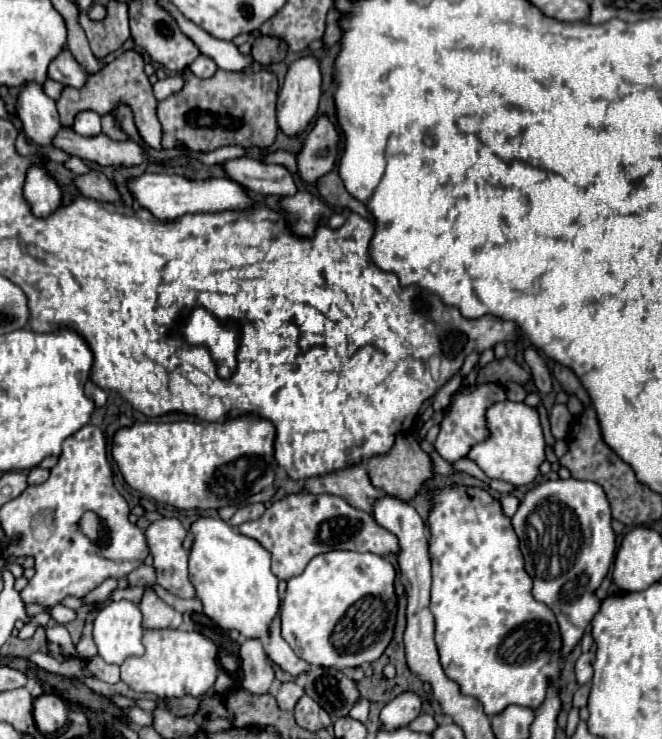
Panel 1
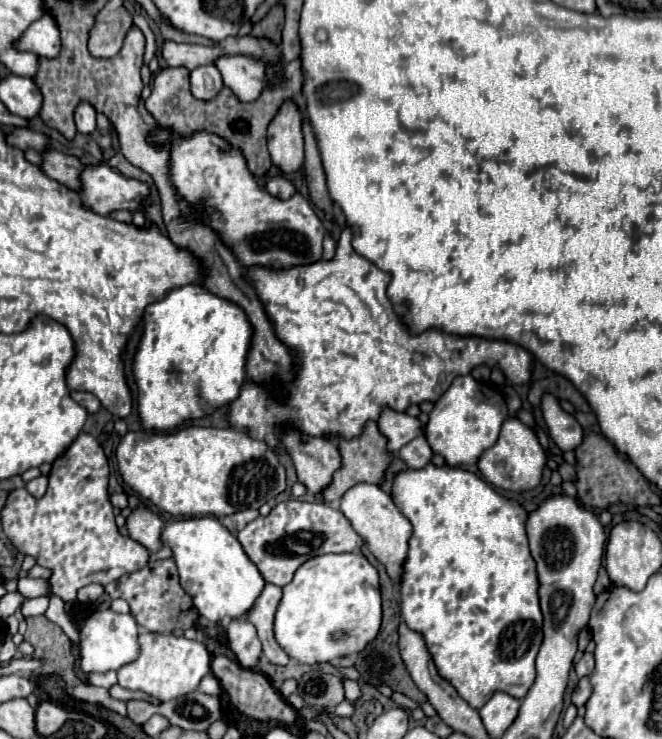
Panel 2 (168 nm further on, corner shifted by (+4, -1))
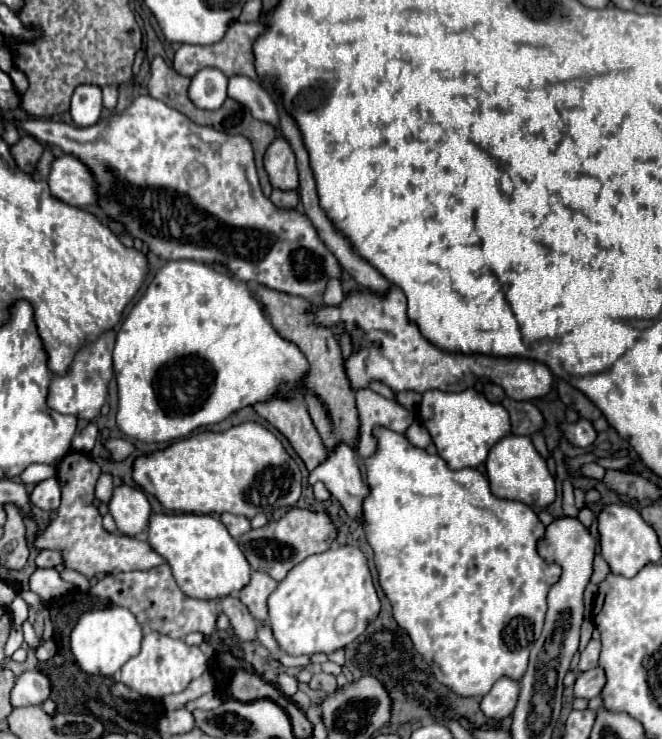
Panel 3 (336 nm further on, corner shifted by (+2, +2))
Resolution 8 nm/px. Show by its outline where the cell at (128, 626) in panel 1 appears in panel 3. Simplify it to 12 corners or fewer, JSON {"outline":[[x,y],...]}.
{"outline":[[124,607],[84,613],[70,635],[76,663],[112,677],[140,653]]}

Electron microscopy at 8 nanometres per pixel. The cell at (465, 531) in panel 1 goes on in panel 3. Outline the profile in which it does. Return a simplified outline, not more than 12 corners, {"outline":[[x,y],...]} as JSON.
{"outline":[[376,427],[364,529],[434,677],[520,681],[562,569],[478,469]]}

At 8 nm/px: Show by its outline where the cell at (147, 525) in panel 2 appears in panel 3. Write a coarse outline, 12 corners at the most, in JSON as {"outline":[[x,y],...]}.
{"outline":[[116,487],[108,507],[124,535],[148,531],[152,507],[140,489]]}

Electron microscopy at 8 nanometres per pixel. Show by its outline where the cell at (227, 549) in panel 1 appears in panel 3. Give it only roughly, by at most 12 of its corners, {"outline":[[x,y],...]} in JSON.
{"outline":[[152,513],[148,541],[188,597],[218,601],[252,567],[214,515]]}

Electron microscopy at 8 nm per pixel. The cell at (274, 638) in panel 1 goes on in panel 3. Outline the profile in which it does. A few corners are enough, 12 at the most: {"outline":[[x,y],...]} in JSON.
{"outline":[[266,573],[238,593],[252,617],[268,623],[268,597],[276,581]]}

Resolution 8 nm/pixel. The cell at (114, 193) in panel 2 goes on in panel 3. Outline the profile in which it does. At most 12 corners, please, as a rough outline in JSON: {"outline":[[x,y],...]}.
{"outline":[[72,155],[52,163],[48,185],[68,205],[98,203],[94,173]]}

